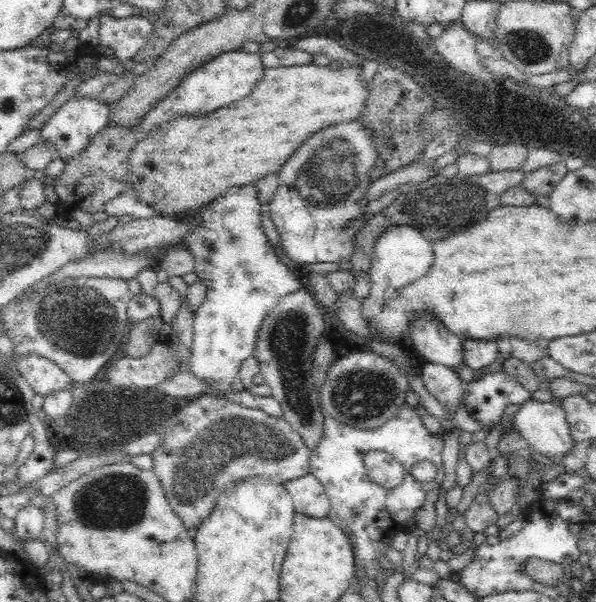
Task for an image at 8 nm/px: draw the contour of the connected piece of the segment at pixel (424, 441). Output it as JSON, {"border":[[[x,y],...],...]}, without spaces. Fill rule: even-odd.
{"border":[[[407,403],[402,404],[398,412],[389,418],[384,424],[378,428],[360,429],[352,428],[346,424],[338,422],[331,416],[324,418],[324,432],[320,442],[316,444],[316,448],[311,451],[309,458],[310,473],[312,473],[324,485],[326,494],[329,498],[330,508],[328,518],[330,521],[341,528],[345,535],[349,538],[349,543],[353,548],[355,560],[355,576],[367,576],[369,580],[375,580],[378,574],[378,567],[374,560],[382,554],[382,550],[386,546],[391,546],[392,538],[397,536],[399,532],[406,533],[406,524],[410,518],[414,518],[416,510],[422,506],[426,494],[433,488],[441,485],[444,480],[444,464],[442,463],[442,447],[448,438],[448,433],[439,430],[436,434],[431,434],[426,430],[420,415],[412,406]],[[370,450],[380,450],[382,453],[392,455],[398,462],[402,463],[405,470],[403,481],[394,488],[386,489],[376,484],[368,475],[364,466],[364,455]],[[421,460],[430,460],[437,468],[437,475],[433,481],[421,482],[414,479],[412,475],[412,466]]]}

